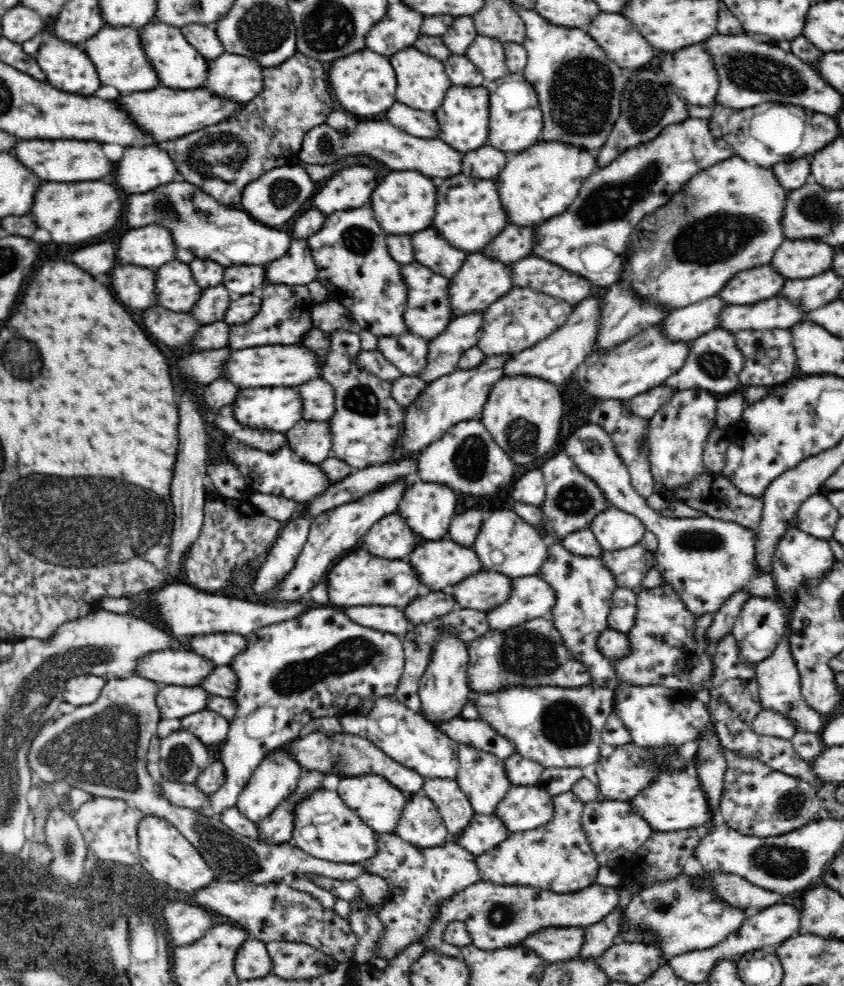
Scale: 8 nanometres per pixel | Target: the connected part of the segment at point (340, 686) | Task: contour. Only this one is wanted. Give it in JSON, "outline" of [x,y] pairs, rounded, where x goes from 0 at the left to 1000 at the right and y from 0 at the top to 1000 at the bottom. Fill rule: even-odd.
{"outline":[[[391,616],[363,618],[351,627],[307,637],[289,645],[289,649],[291,654],[287,661],[282,661],[270,673],[280,686],[280,702],[275,706],[280,722],[259,765],[265,776],[265,795],[246,806],[244,817],[230,822],[235,827],[244,829],[261,827],[269,819],[277,818],[315,765],[329,757],[336,759],[351,749],[367,730],[400,724],[415,705],[436,709],[468,704],[479,678],[477,652],[469,644],[434,637]]]}

